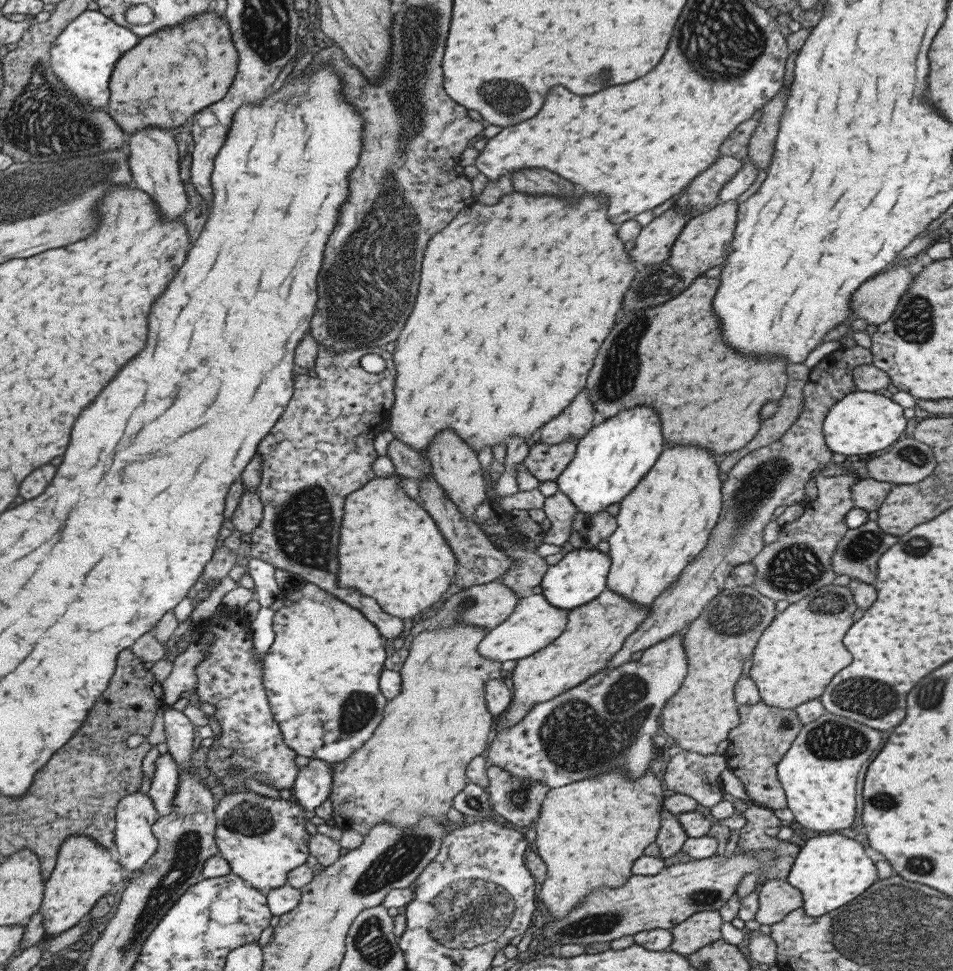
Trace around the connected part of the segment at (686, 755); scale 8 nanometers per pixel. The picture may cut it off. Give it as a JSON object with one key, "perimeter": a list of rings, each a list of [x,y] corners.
{"perimeter":[[[684,751],[676,754],[670,762],[668,768],[664,772],[664,784],[668,790],[678,794],[688,796],[698,805],[702,807],[712,808],[714,805],[722,802],[725,799],[725,793],[720,779],[720,774],[728,767],[726,757],[718,755],[717,753],[712,756],[702,756],[696,752]]]}

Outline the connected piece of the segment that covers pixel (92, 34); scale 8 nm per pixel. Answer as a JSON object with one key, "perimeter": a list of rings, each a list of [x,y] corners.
{"perimeter":[[[85,10],[54,39],[50,49],[52,70],[80,104],[102,108],[108,104],[110,74],[118,58],[138,44],[138,36],[110,20],[99,10]]]}

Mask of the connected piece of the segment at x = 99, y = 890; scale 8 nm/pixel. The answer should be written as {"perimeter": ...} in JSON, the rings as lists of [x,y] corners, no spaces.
{"perimeter":[[[70,835],[60,845],[56,866],[43,889],[39,911],[43,916],[46,936],[57,936],[76,926],[88,914],[99,898],[109,894],[116,884],[127,878],[127,872],[112,858],[112,853],[91,836]]]}

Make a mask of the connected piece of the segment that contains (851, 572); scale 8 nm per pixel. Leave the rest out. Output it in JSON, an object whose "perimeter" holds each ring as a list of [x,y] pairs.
{"perimeter":[[[868,521],[858,528],[848,529],[832,554],[832,570],[840,576],[848,576],[851,580],[861,580],[870,584],[876,578],[876,564],[882,552],[896,544],[898,539],[896,535],[886,534],[878,527],[877,521]]]}

